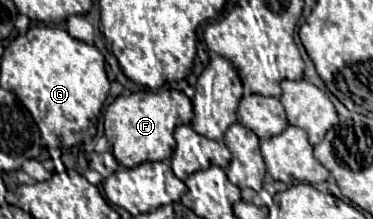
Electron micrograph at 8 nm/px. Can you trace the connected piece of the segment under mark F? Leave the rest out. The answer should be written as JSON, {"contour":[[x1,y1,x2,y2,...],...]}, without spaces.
{"contour":[[161,89,159,91,143,90,132,92,126,96,118,96,104,111,104,134,112,142,112,154,118,160,118,164,126,168,134,168,140,162,156,162,156,160,168,160,174,152,174,128,180,124,190,124,194,115,192,101,181,91]]}

